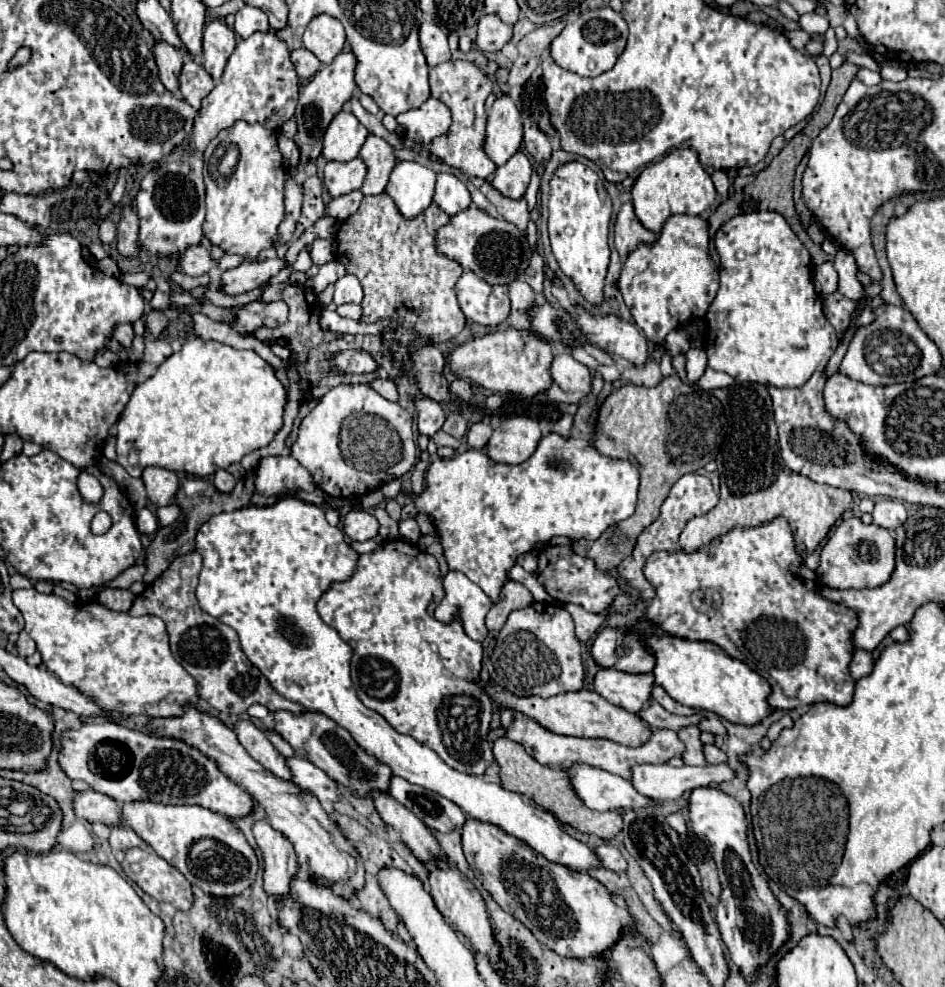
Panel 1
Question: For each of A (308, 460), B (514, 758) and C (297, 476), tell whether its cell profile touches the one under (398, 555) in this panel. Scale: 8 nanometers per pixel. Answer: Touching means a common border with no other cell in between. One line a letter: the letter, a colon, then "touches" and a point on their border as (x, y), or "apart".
A: apart
B: touches (492, 753)
C: apart

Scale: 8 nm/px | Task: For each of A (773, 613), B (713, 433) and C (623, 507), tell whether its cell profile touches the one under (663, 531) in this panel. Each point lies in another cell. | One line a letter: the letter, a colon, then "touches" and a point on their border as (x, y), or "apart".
A: touches (644, 573)
B: touches (656, 517)
C: apart

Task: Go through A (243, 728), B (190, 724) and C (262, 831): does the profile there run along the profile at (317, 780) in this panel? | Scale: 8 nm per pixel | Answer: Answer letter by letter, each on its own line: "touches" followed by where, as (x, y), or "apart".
A: touches (290, 769)
B: touches (307, 791)
C: apart

